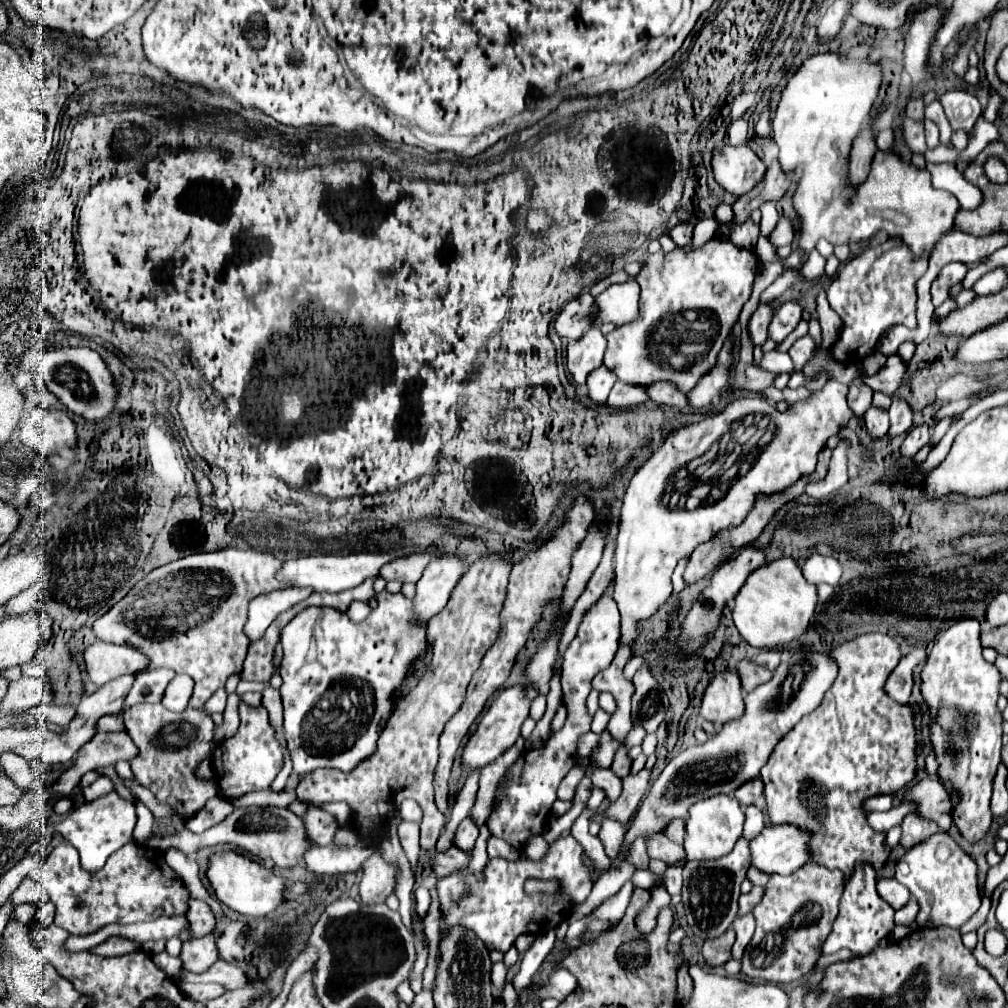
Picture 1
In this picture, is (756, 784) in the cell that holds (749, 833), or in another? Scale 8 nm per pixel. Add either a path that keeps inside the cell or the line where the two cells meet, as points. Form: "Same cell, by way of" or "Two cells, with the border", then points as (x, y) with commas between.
Two cells, with the border (744, 809), (748, 808), (750, 805), (758, 803)

